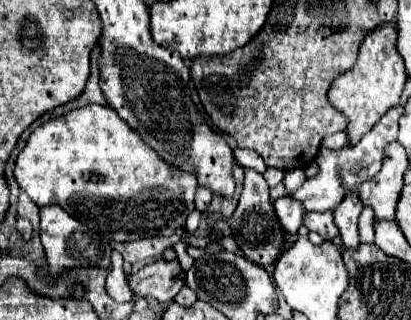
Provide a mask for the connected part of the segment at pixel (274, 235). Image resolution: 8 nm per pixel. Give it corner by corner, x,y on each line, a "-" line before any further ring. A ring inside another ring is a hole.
245,169
245,181
243,181
243,193
239,199
239,207
237,207
235,215
229,219
229,223
231,223
233,239
239,243
239,247
243,249
247,259
251,259
257,265
269,265
269,263
277,261
279,247
285,243
285,239
283,239
281,225
275,217
273,205
269,201
267,183
261,173
253,171
253,169

